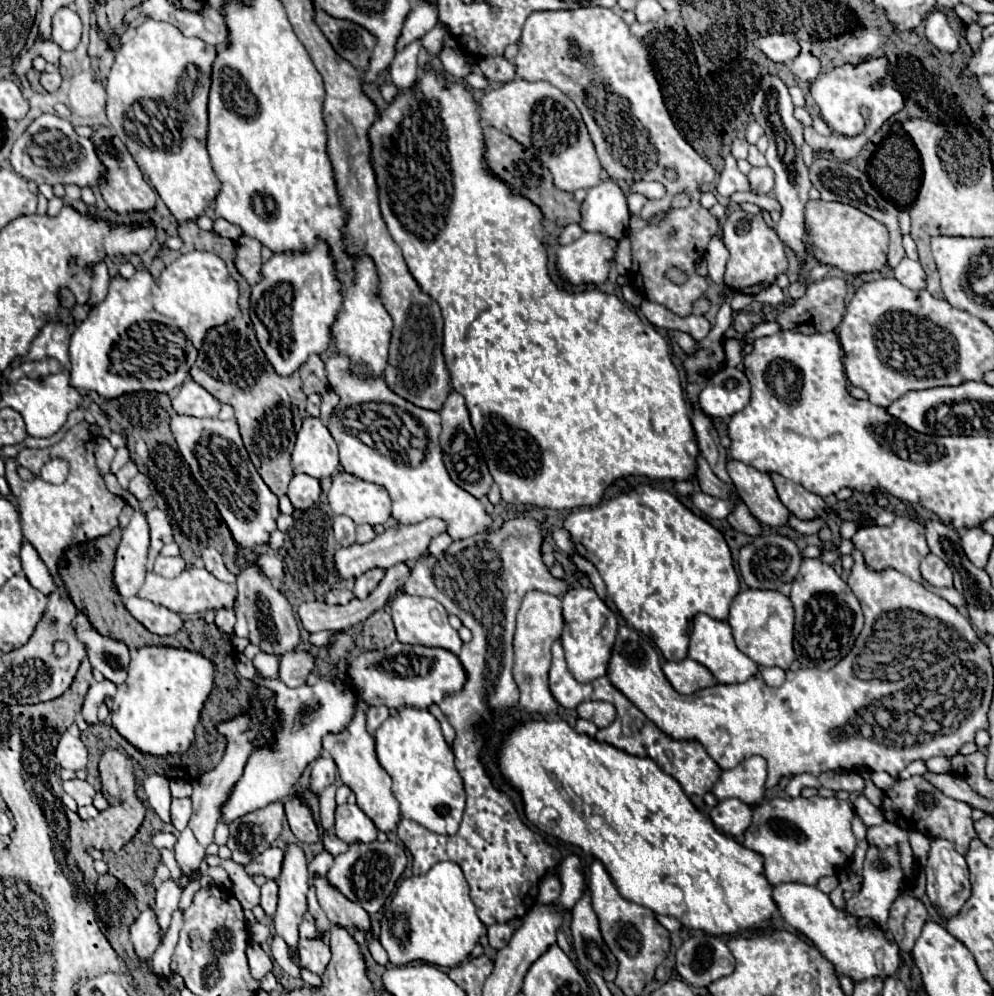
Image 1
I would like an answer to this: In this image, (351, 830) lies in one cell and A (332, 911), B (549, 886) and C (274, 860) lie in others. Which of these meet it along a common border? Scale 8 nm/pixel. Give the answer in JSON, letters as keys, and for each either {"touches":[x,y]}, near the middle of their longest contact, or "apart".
{"A":"apart","B":"apart","C":"apart"}

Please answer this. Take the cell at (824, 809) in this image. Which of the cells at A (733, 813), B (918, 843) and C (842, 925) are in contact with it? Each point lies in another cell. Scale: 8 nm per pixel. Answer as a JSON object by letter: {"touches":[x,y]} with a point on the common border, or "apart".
{"A":{"touches":[750,823]},"B":"apart","C":{"touches":[795,882]}}

